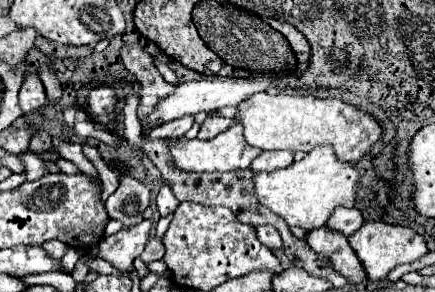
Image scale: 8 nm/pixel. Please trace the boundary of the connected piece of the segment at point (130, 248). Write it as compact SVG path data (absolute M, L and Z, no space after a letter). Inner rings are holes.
M144 220L130 230L120 230L114 236L102 238L98 244L98 248L100 248L98 258L110 262L120 272L126 272L126 274L132 272L134 260L142 254L144 246L148 242L150 226L152 226L152 222Z

